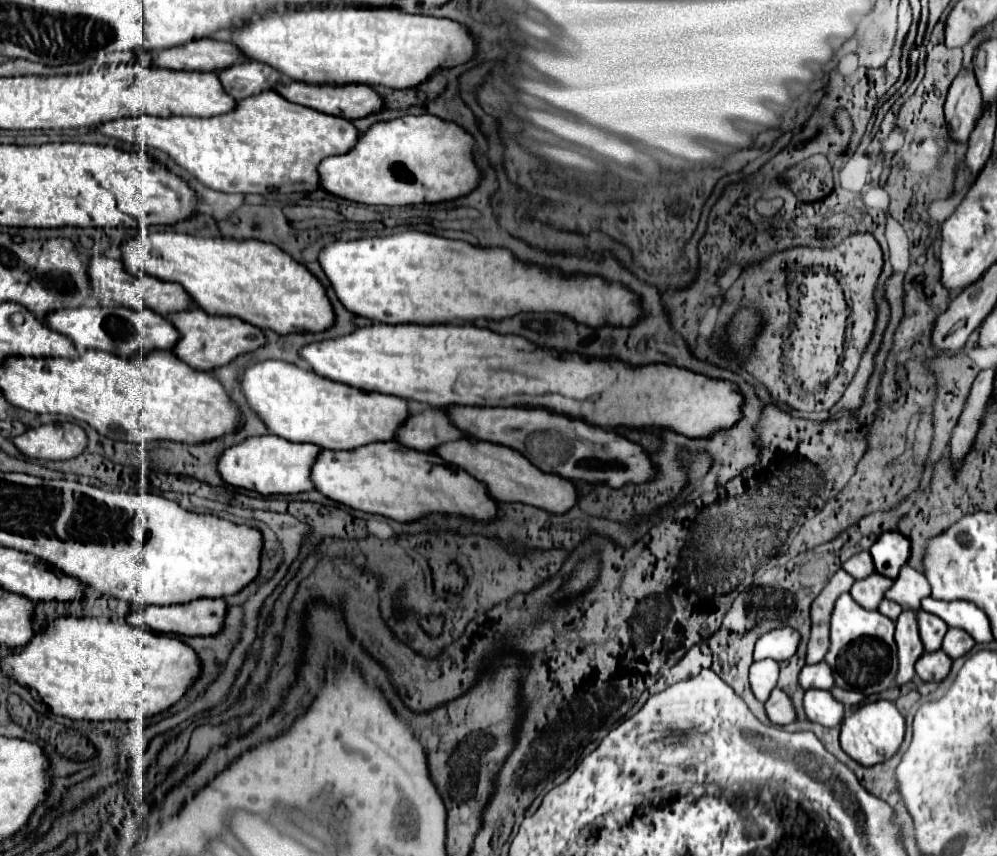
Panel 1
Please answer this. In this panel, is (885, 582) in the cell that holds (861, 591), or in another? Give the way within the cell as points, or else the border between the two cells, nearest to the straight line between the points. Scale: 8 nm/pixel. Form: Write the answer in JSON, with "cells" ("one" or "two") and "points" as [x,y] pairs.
{"cells":"one","points":[[870,597],[877,591]]}

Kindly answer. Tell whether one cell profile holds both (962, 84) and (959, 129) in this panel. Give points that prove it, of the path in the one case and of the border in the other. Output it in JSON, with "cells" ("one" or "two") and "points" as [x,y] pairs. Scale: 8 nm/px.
{"cells":"one","points":[[969,86],[962,114],[962,129]]}

